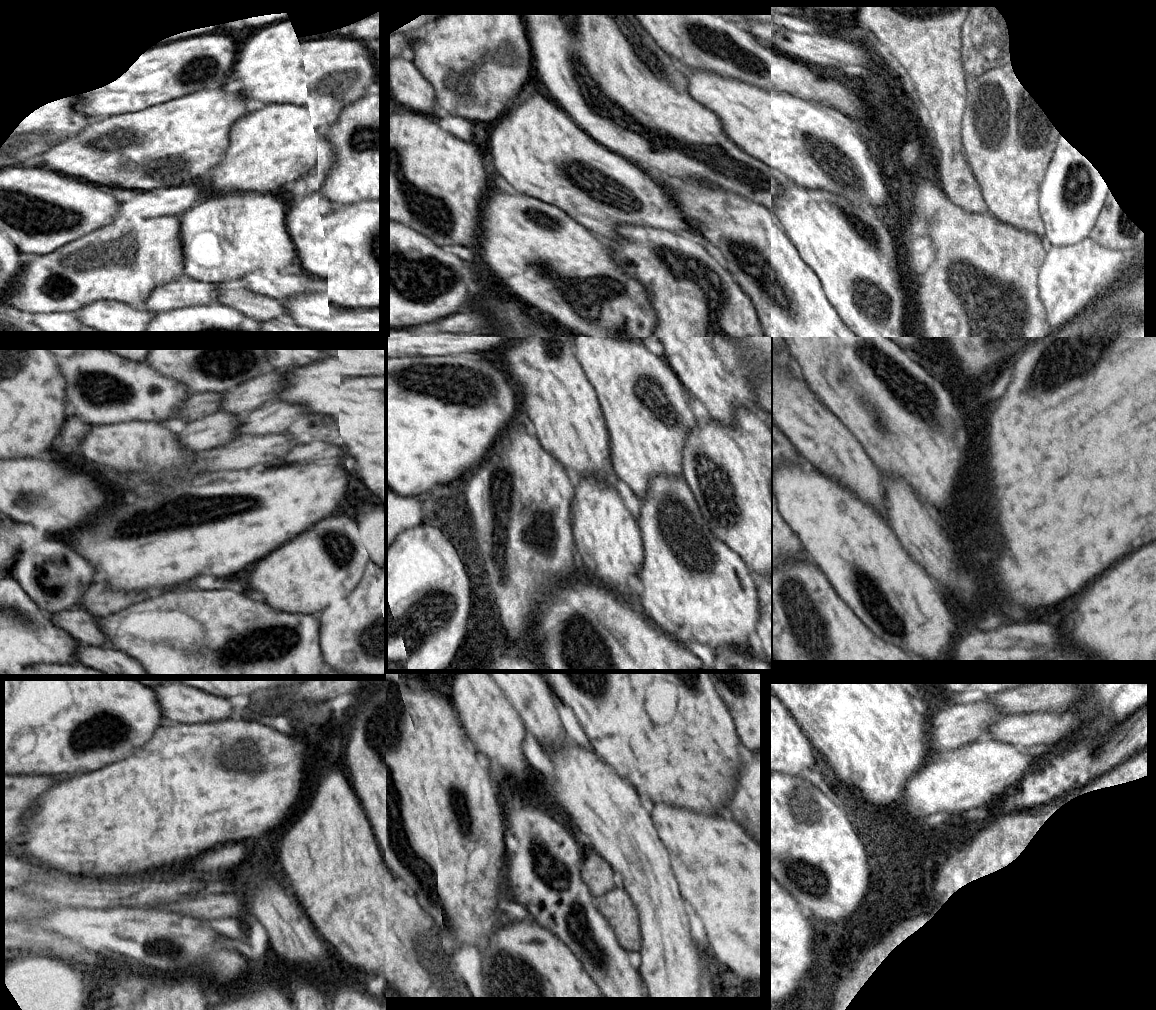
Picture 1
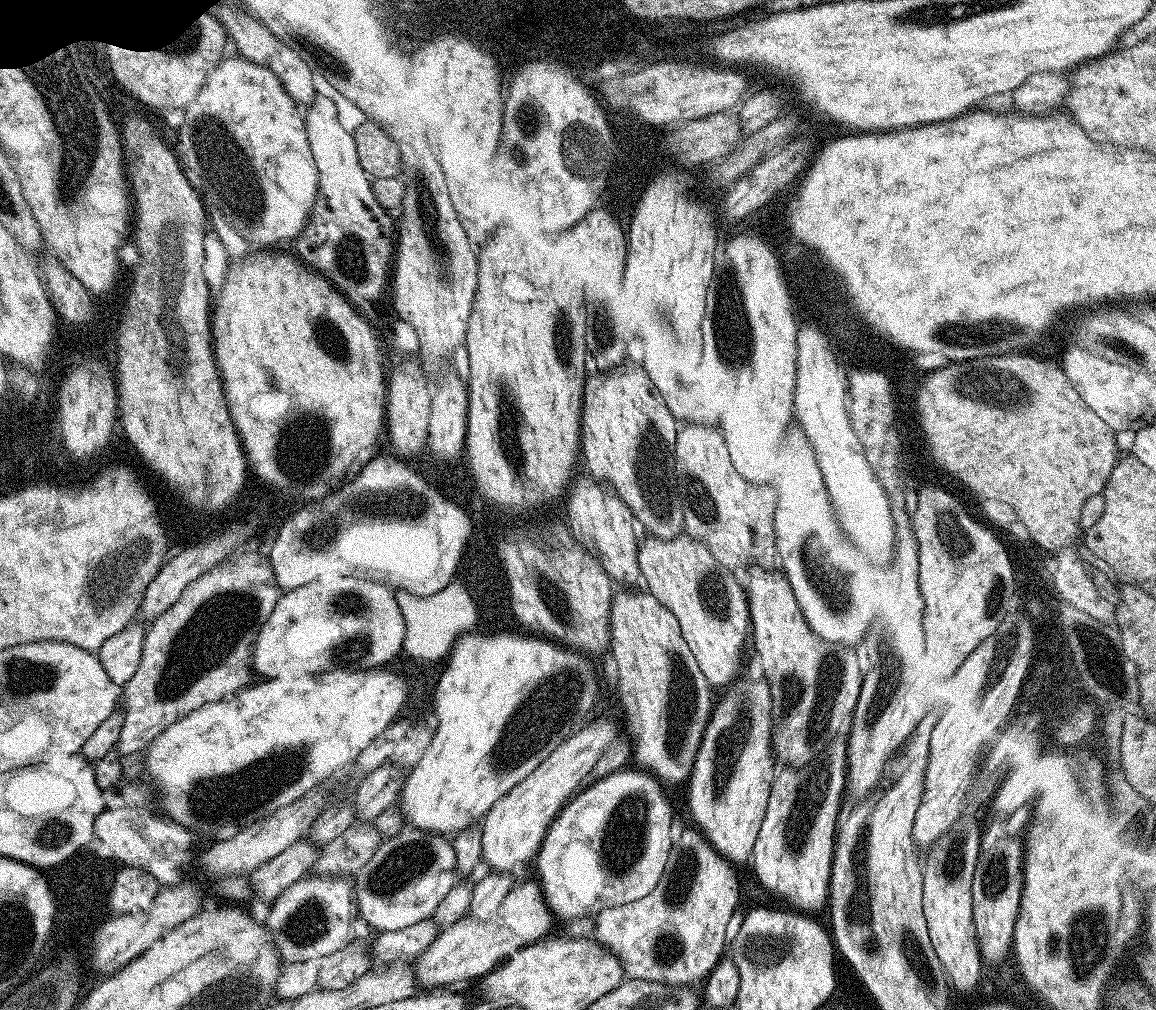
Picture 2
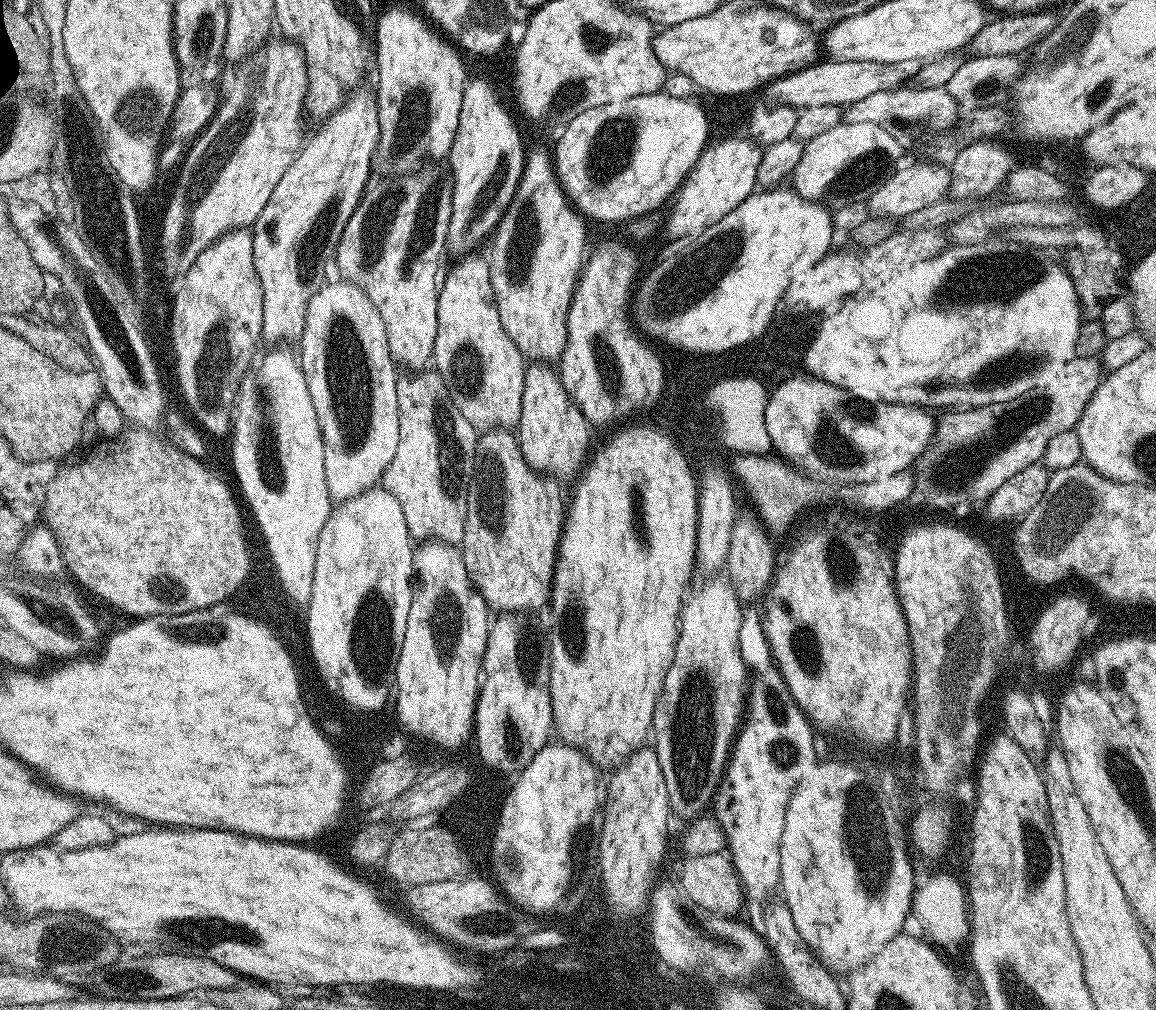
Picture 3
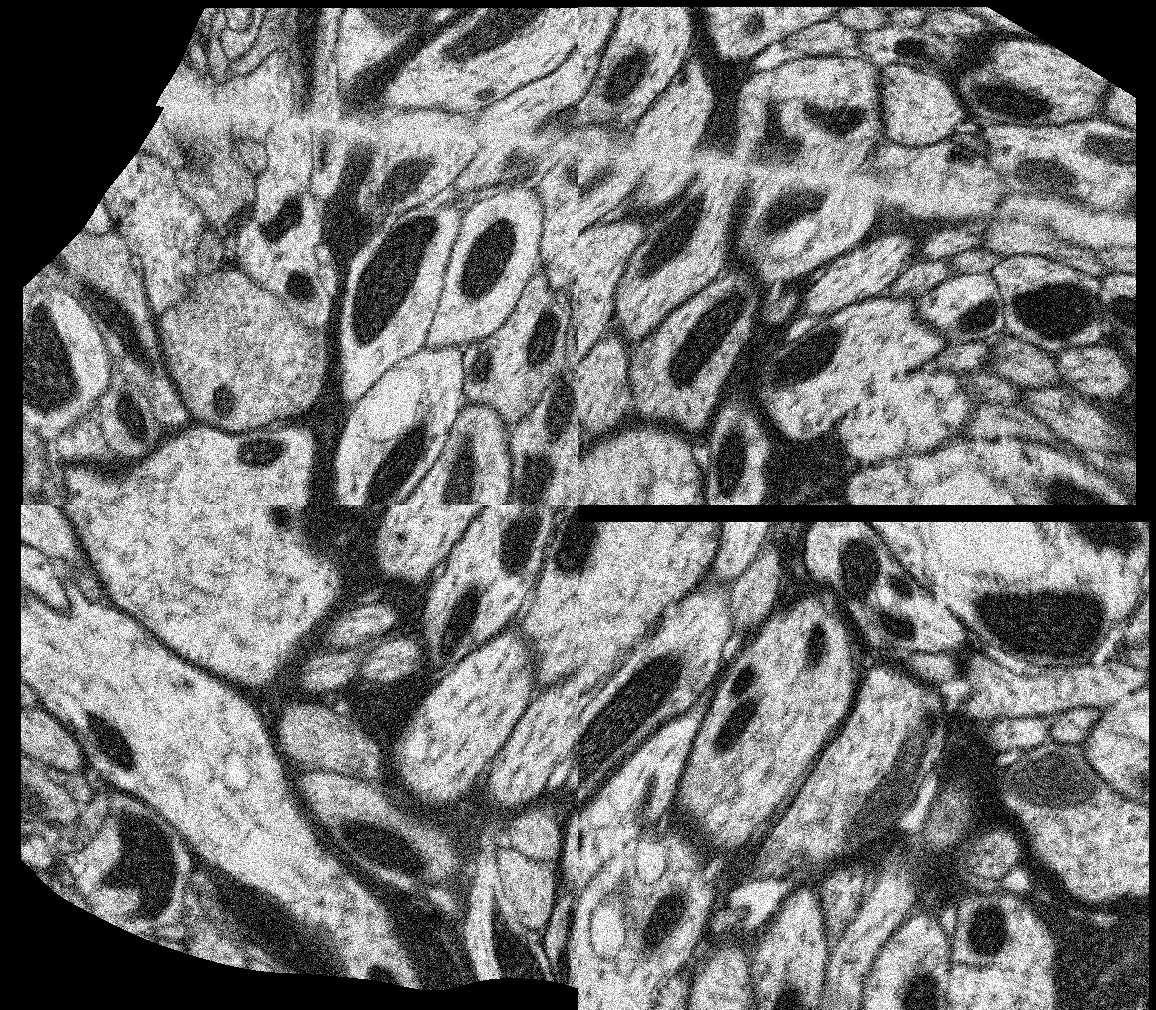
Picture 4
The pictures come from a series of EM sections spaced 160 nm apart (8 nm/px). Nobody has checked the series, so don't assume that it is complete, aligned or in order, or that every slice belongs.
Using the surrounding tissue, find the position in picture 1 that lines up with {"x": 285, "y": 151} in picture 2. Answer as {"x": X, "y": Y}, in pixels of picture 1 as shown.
{"x": 559, "y": 962}

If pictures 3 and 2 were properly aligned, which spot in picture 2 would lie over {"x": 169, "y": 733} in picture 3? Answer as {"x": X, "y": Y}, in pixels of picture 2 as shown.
{"x": 935, "y": 222}

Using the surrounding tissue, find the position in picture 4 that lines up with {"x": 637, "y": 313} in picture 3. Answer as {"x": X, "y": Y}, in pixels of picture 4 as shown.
{"x": 703, "y": 391}

